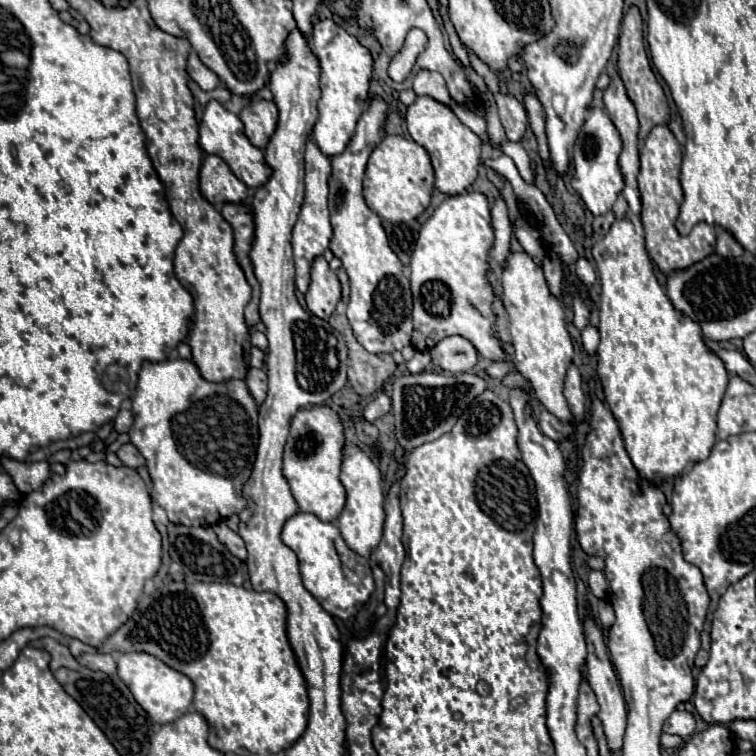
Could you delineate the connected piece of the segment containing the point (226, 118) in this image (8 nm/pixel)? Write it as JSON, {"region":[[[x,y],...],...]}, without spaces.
{"region":[[[210,100],[206,104],[206,108],[204,108],[204,116],[200,120],[200,138],[198,138],[198,144],[200,144],[200,148],[206,154],[220,156],[230,166],[230,170],[234,172],[234,176],[240,178],[250,188],[262,186],[268,180],[268,176],[270,176],[270,168],[264,162],[264,152],[248,142],[248,138],[244,134],[244,128],[242,128],[242,120],[236,114],[224,110],[222,104],[216,102],[216,100]]]}

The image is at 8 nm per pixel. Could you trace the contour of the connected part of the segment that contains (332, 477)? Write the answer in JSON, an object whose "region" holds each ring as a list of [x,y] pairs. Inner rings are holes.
{"region":[[[328,406],[302,408],[292,418],[290,436],[284,448],[282,474],[288,480],[292,496],[302,512],[314,514],[322,522],[334,522],[344,508],[346,492],[340,484],[340,464],[342,464],[342,424],[338,414]]]}

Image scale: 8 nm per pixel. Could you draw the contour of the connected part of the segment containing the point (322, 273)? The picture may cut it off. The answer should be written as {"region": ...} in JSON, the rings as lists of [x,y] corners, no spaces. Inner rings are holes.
{"region":[[[320,256],[312,262],[312,282],[306,292],[306,304],[312,314],[322,320],[328,320],[340,300],[340,280],[336,272],[330,270],[328,262]]]}

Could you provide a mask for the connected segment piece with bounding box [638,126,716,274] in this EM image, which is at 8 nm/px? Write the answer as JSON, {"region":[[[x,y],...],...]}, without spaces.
{"region":[[[654,126],[648,134],[644,148],[640,150],[640,172],[638,172],[638,190],[642,198],[642,226],[646,232],[646,250],[656,262],[660,272],[670,274],[676,270],[686,270],[692,264],[704,260],[714,252],[716,246],[715,227],[706,223],[695,226],[695,233],[682,238],[678,236],[674,222],[680,214],[684,200],[680,184],[680,164],[682,164],[682,146],[676,142],[674,134],[666,126]]]}

